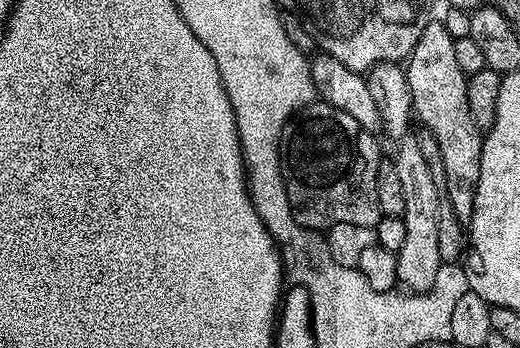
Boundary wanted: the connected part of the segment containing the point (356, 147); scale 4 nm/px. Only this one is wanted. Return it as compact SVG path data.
M316 99L299 112L294 113L283 128L279 140L279 158L283 164L283 178L287 188L287 198L295 212L295 224L307 229L326 231L337 223L357 223L361 227L374 227L379 222L377 203L377 171L381 154L376 134L365 131L357 119L337 111L322 99Z

